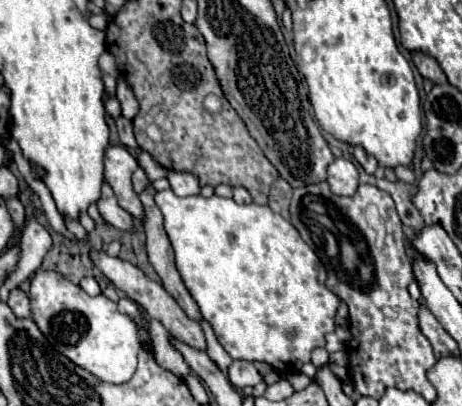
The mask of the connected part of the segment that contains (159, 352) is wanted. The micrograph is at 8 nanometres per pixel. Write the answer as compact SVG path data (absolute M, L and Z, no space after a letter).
M151 319L149 321L149 335L151 335L151 349L153 349L153 355L155 355L155 361L163 369L167 369L167 371L175 373L177 377L183 377L185 379L191 373L191 369L185 363L181 351L171 341L167 329L159 321Z

